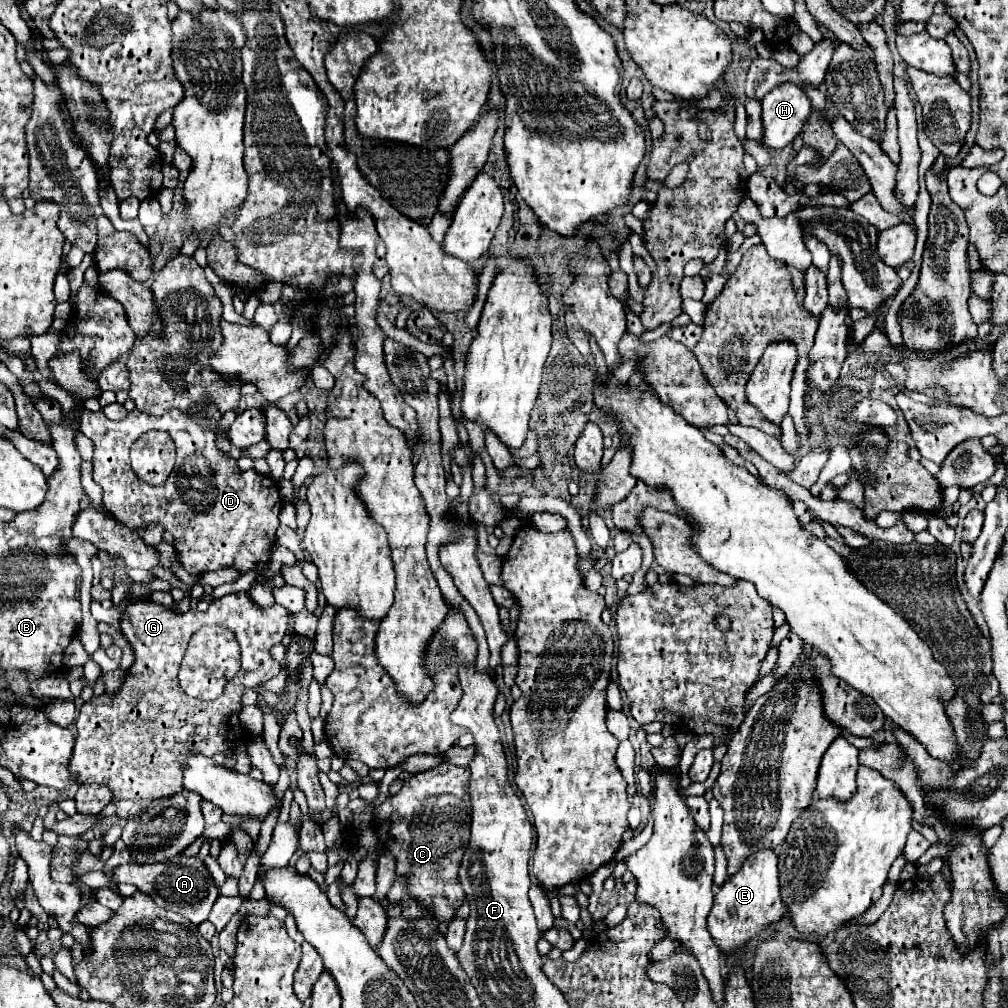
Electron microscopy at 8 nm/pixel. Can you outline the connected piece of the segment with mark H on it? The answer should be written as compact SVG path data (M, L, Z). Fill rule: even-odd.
M790 81L780 83L760 103L764 123L762 143L772 149L782 149L792 143L812 113L806 93Z

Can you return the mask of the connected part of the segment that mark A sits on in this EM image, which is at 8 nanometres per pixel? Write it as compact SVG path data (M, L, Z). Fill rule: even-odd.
M198 855L192 857L176 857L168 863L154 863L154 865L136 865L136 863L124 863L114 869L114 877L118 883L132 883L142 893L148 893L160 907L168 911L176 911L190 919L192 923L200 925L208 919L212 903L218 899L220 891L216 883L212 881L212 875L208 873L204 861Z

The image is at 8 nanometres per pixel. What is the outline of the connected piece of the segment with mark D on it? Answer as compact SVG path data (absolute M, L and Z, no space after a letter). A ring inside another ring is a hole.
M138 409L130 411L124 421L112 421L104 415L104 411L82 411L80 417L80 431L94 441L94 481L104 491L104 507L108 513L120 521L122 525L128 525L130 529L138 529L146 521L154 521L162 525L166 531L174 535L174 549L184 565L184 569L192 575L216 571L220 567L236 567L242 573L250 571L254 565L264 565L268 561L270 549L276 545L276 529L278 529L278 515L282 509L282 499L278 495L278 487L268 475L260 475L256 471L240 471L236 461L228 459L216 449L216 433L210 431L202 421L192 421L188 415L184 415L178 409L170 409L162 417L148 417L146 413L140 413ZM158 429L166 431L178 449L176 467L170 475L170 479L164 485L148 485L140 481L140 477L130 467L130 447L132 443L146 431Z

